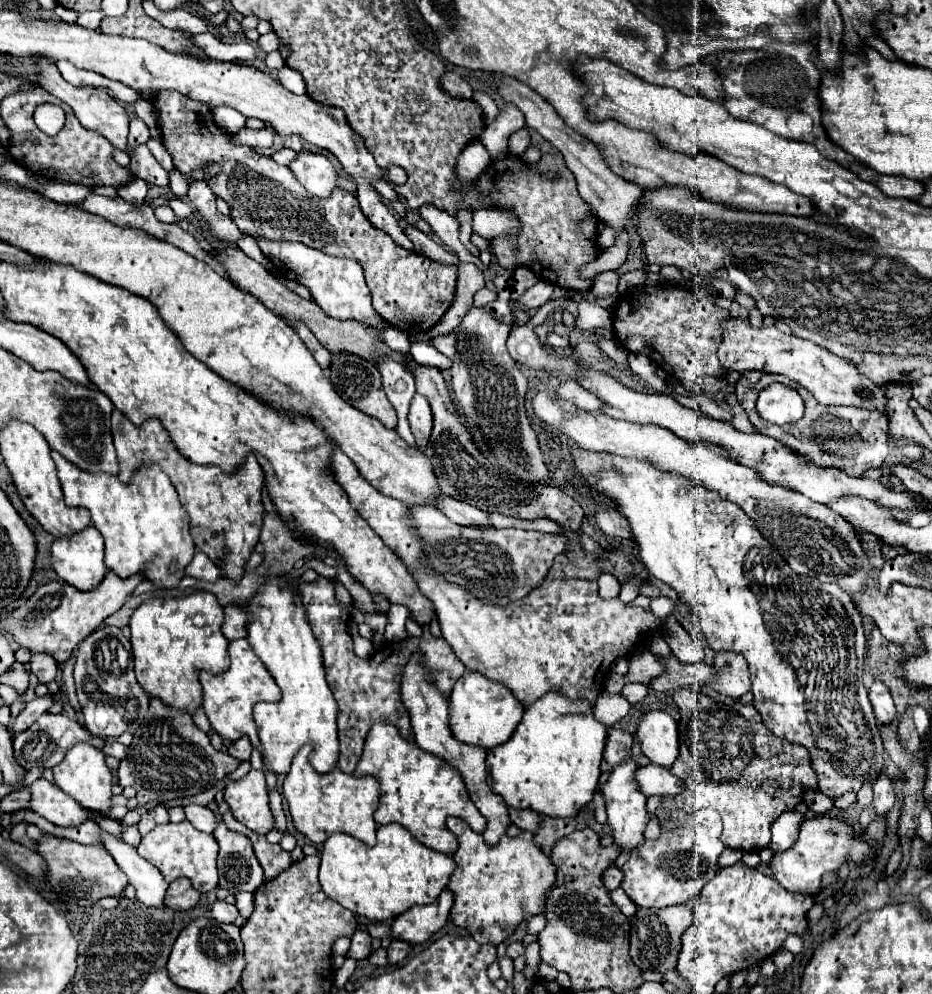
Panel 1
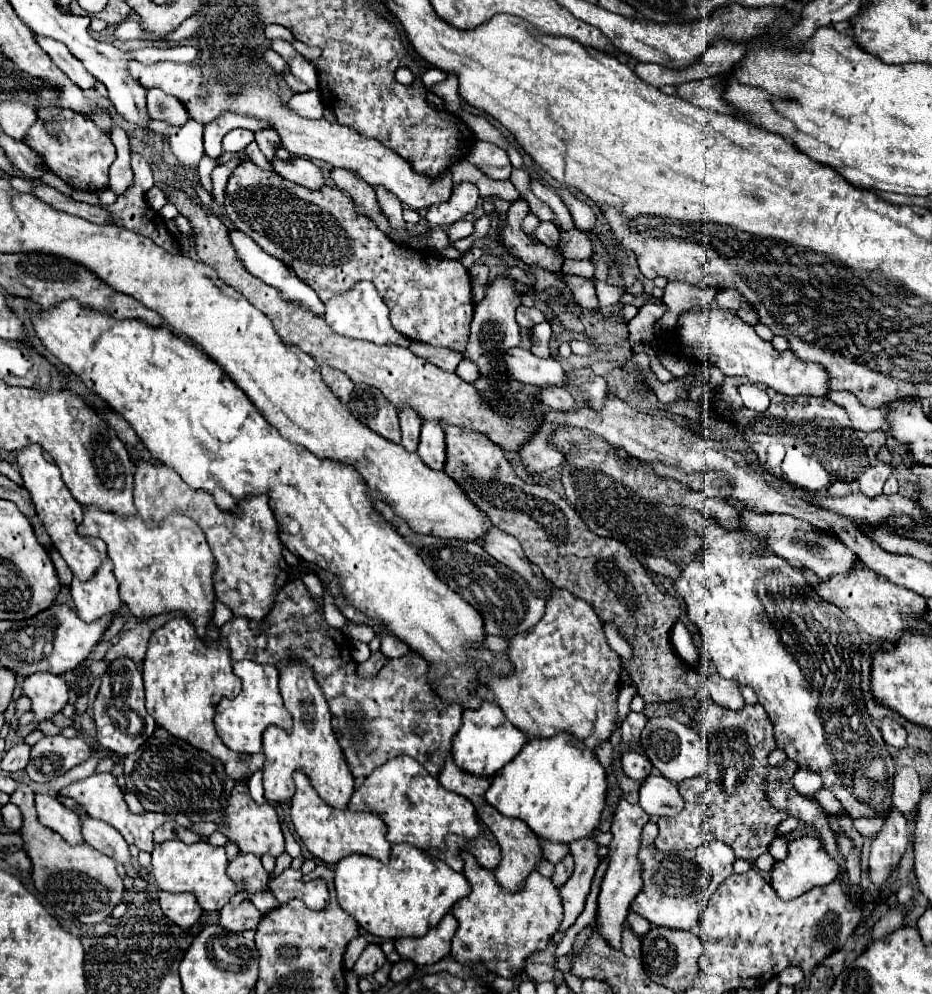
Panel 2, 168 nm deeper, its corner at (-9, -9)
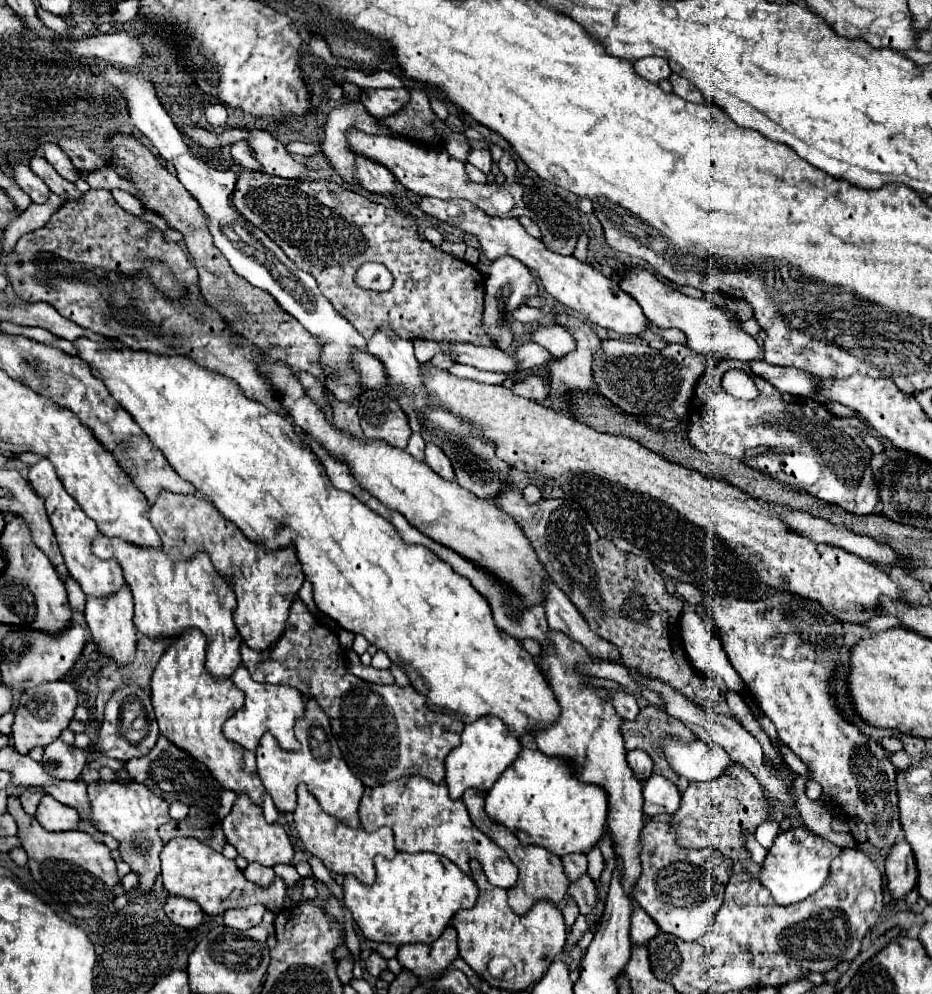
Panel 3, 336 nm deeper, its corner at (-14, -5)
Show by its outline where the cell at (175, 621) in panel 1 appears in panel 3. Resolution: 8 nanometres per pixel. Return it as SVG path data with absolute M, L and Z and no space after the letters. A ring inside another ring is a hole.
M187 629L161 655L151 677L151 699L161 735L187 749L197 761L205 763L223 787L237 793L247 793L261 805L263 785L257 775L255 753L229 741L223 735L223 723L243 707L243 691L229 677L213 677L205 669L205 635L199 629Z

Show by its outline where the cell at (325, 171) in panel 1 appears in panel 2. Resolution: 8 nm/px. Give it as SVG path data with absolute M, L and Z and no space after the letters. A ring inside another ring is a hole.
M272 157L272 169L280 173L280 177L298 183L302 187L308 189L320 189L324 185L324 177L322 171L310 161L310 159L302 159L302 157L294 157L294 159L278 159Z

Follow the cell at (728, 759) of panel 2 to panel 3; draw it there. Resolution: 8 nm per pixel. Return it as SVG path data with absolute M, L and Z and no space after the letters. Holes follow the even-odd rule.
M733 761L721 777L707 783L689 783L671 827L675 829L677 845L683 849L717 847L731 861L747 863L751 853L745 849L745 835L753 835L767 819L769 811L762 787L751 773L747 773L743 763Z

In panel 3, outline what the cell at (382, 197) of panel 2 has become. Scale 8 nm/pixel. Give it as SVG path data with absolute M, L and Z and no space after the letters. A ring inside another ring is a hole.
M357 155L357 173L355 175L361 181L361 185L371 193L397 195L395 177L383 165L375 165L373 161L367 161L365 157Z

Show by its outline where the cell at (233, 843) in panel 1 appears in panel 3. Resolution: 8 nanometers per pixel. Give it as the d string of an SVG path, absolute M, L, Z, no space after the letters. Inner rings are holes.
M249 863L249 865L245 867L243 875L245 875L249 881L253 881L253 883L257 883L257 885L263 885L263 887L267 887L267 885L275 879L273 869L271 869L271 867L263 867L263 865L259 865L259 863Z

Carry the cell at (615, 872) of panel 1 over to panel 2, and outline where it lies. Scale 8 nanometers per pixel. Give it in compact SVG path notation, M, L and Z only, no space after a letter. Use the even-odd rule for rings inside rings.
M620 801L614 817L612 817L612 843L608 845L608 869L604 873L602 885L600 885L600 895L598 895L598 915L596 915L596 925L598 933L602 933L602 939L608 941L612 949L620 949L620 935L624 929L626 915L630 911L632 899L640 893L642 889L642 867L638 861L638 849L640 849L640 833L642 827L648 823L648 815L642 813L638 805L624 803Z

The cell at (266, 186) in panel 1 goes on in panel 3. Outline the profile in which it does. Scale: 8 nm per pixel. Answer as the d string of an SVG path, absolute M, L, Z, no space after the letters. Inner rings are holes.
M241 171L231 201L233 207L249 223L259 227L271 241L275 241L299 269L315 277L321 293L331 301L331 305L335 305L335 311L343 315L363 337L371 337L381 323L389 321L395 333L403 339L431 339L443 343L473 343L491 347L491 341L479 333L479 317L483 311L485 293L483 275L477 267L441 251L427 239L421 239L417 233L417 223L409 215L373 203L367 197L347 191L327 179L295 181L263 171ZM367 261L383 263L391 271L395 283L389 291L367 291L355 283L357 269Z

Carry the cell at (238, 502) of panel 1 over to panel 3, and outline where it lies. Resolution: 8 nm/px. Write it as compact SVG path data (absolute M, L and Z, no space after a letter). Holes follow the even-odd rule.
M163 489L149 507L147 517L159 533L165 549L177 545L185 557L197 551L207 551L211 555L215 569L227 577L227 583L237 595L233 619L241 637L247 641L247 645L251 645L251 649L267 649L267 645L271 645L271 641L283 633L291 601L297 597L297 591L305 579L293 545L271 551L265 545L249 541L235 523L227 521L215 509L215 505L199 493L181 495Z

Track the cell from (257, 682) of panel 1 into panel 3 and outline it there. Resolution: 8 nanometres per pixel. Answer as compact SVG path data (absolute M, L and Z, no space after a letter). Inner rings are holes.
M243 665L235 669L235 673L231 675L231 681L245 693L245 705L233 717L229 717L229 721L225 723L225 727L223 727L225 737L243 745L249 751L255 751L261 735L265 731L269 731L277 737L277 741L283 749L297 749L299 741L295 739L293 725L295 725L295 719L303 715L303 707L305 707L303 695L297 689L291 689L289 685L257 683L251 679L249 671Z

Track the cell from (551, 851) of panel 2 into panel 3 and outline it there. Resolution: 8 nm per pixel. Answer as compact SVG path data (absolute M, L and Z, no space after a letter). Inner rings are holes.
M569 853L569 855L563 855L561 861L563 861L563 867L565 867L565 875L569 879L575 879L575 877L579 877L579 873L587 871L585 853Z

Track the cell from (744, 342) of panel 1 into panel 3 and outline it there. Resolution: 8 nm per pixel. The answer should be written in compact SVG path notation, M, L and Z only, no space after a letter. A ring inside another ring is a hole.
M633 269L621 283L619 287L629 293L643 309L645 317L653 321L657 327L677 327L685 333L687 337L687 347L699 355L711 355L711 353L721 353L725 359L737 359L743 363L751 363L757 359L763 359L763 347L751 337L749 333L743 331L741 321L735 317L729 317L727 309L713 307L705 297L693 299L677 289L671 289L663 281L659 281L653 273L645 269Z

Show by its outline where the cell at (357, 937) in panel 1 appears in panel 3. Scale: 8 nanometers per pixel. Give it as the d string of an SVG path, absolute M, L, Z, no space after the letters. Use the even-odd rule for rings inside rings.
M373 951L371 955L369 955L369 959L365 961L365 969L371 973L371 975L379 975L383 969L387 969L387 961L377 953L377 951Z

